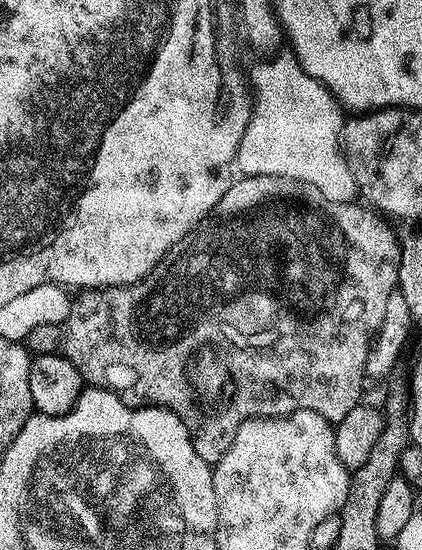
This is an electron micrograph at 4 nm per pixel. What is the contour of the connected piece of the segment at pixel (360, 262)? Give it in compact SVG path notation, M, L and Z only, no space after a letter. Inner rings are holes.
M240 176L233 179L226 194L222 194L211 214L192 231L191 236L171 248L150 274L122 288L83 289L75 297L72 313L66 319L54 326L37 326L35 330L30 330L26 347L29 353L36 356L58 354L74 362L85 385L113 392L129 408L165 408L172 412L186 426L194 442L194 450L198 450L198 458L215 466L222 454L230 450L230 442L234 442L238 426L253 420L255 416L288 416L298 410L314 410L322 414L322 418L335 422L346 418L346 414L350 414L350 410L361 403L363 396L360 395L366 385L364 367L370 343L380 329L382 314L386 314L386 302L390 302L400 282L402 247L396 241L395 230L387 223L391 224L383 215L363 203L330 202L324 199L319 190L309 188L294 178Z

